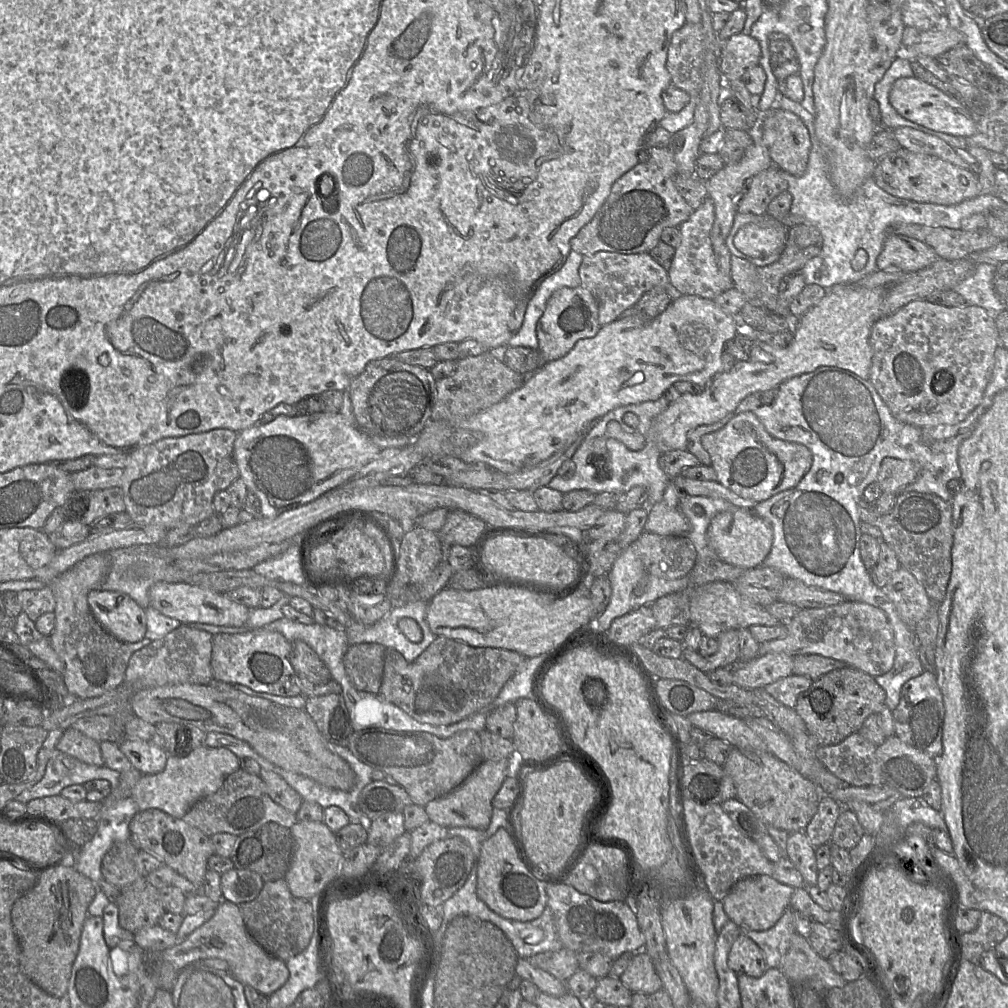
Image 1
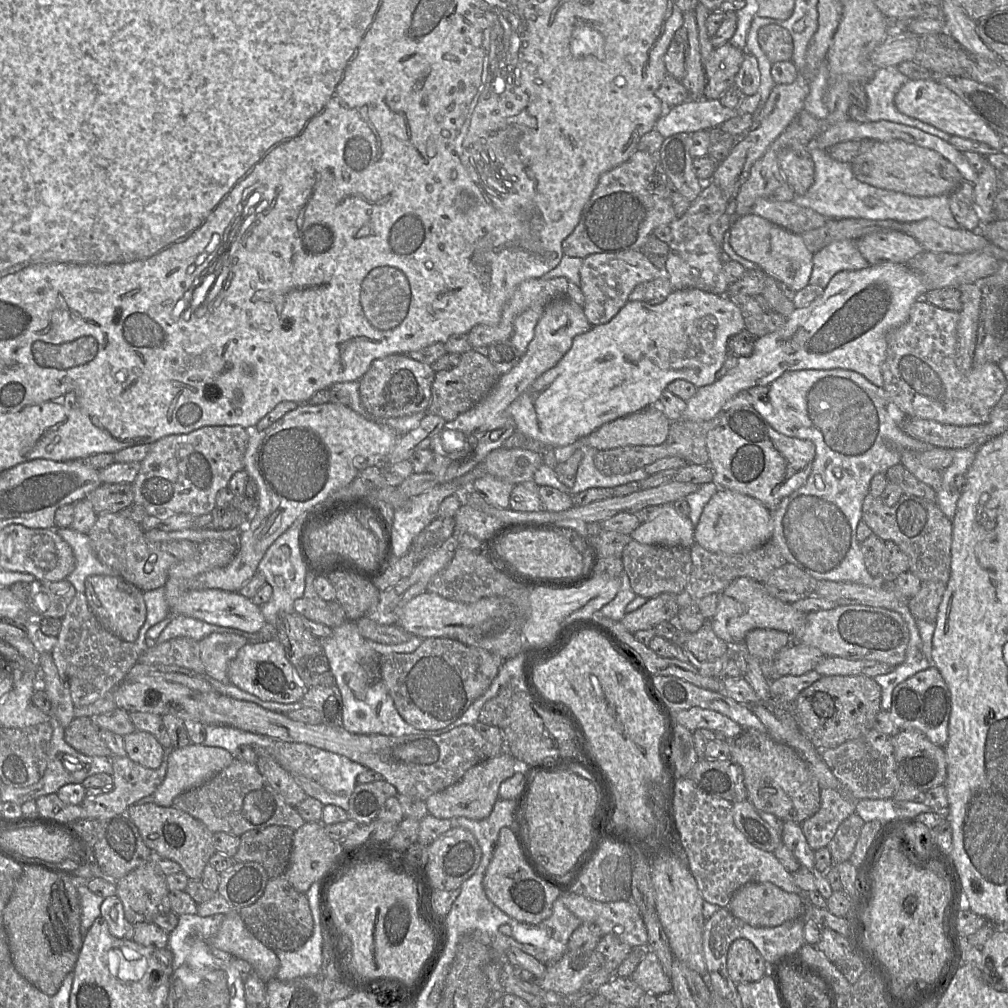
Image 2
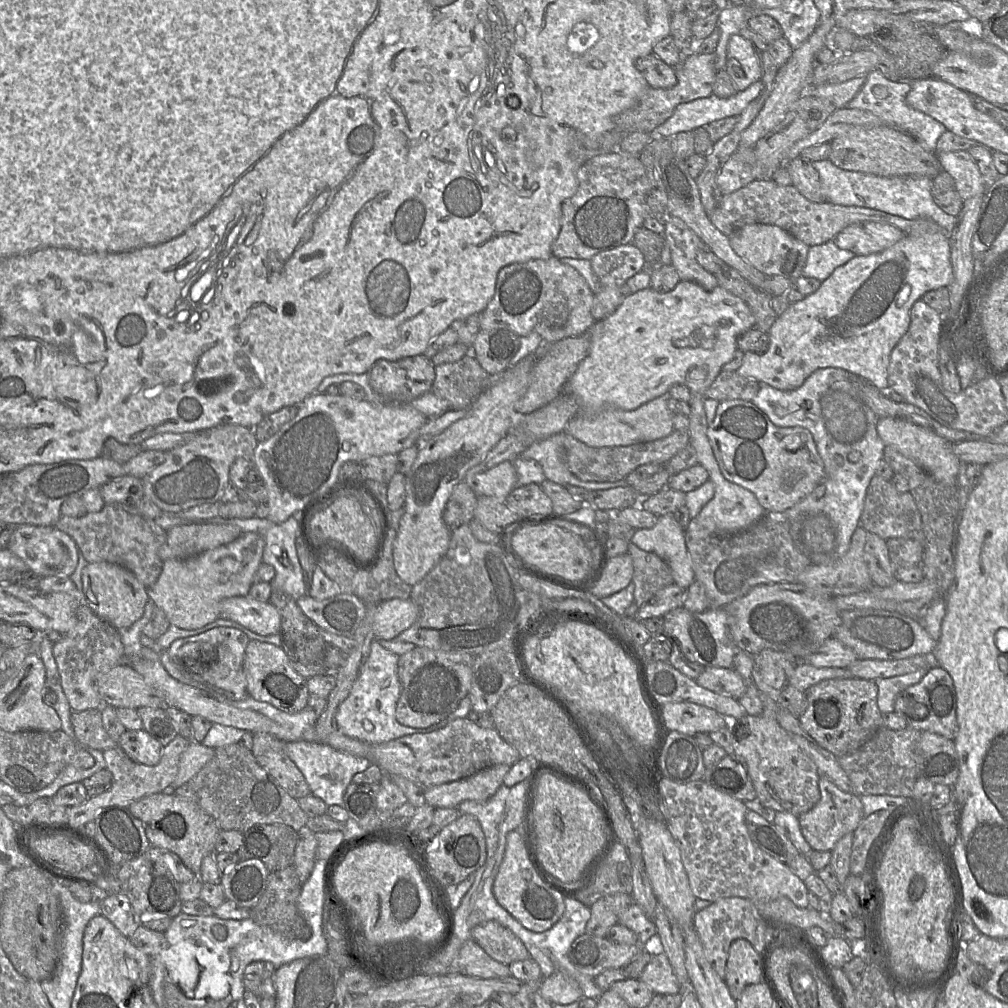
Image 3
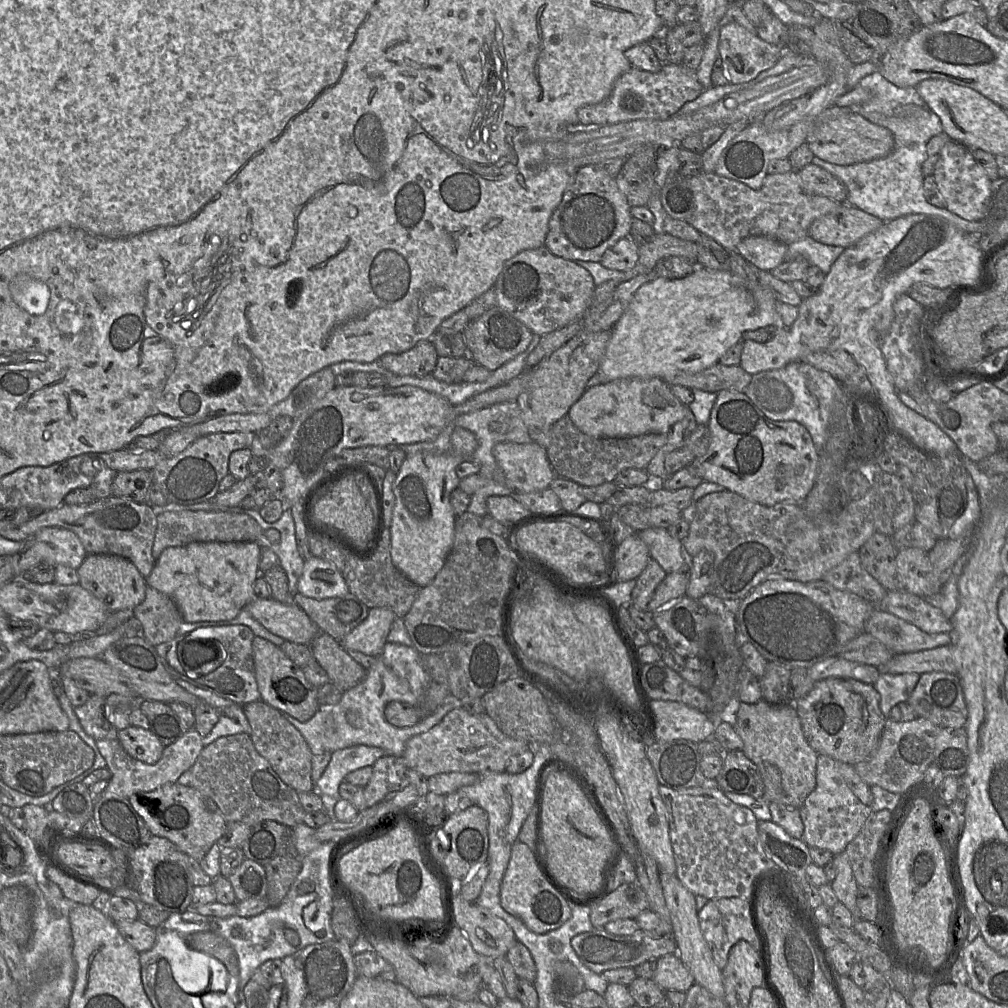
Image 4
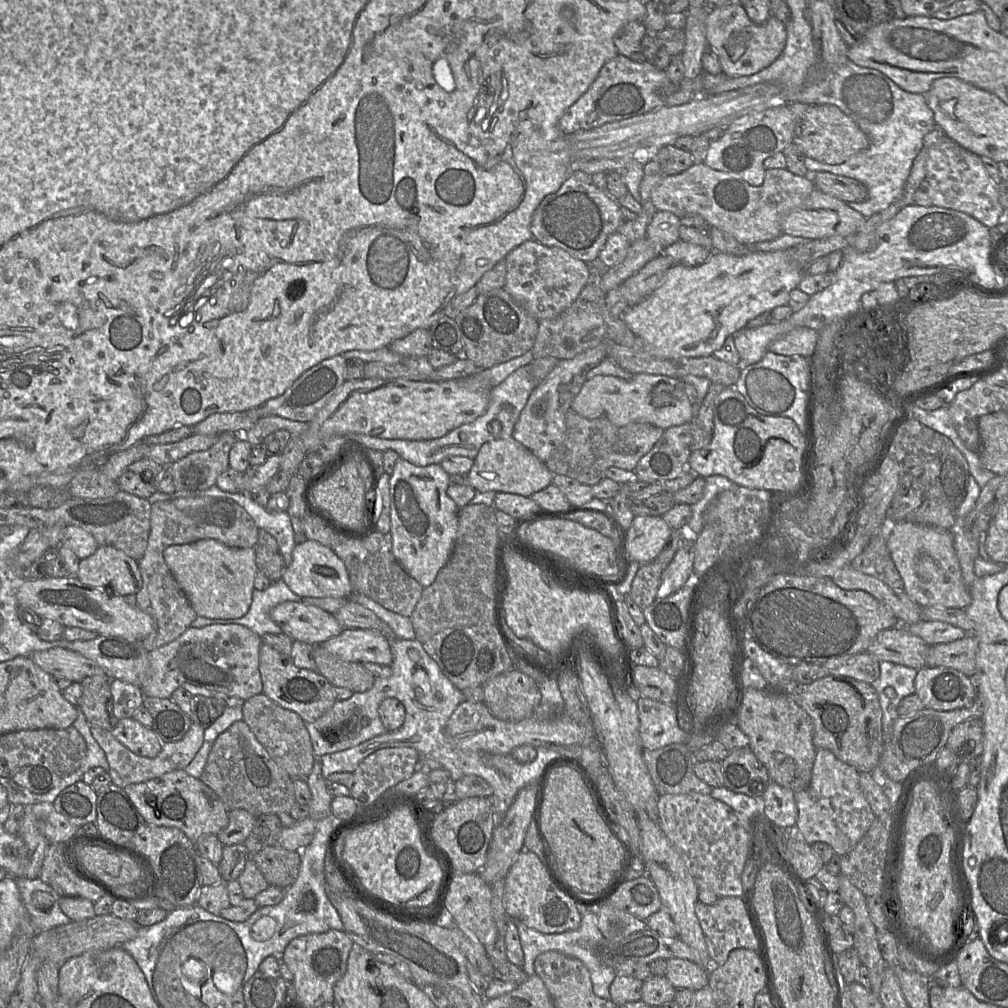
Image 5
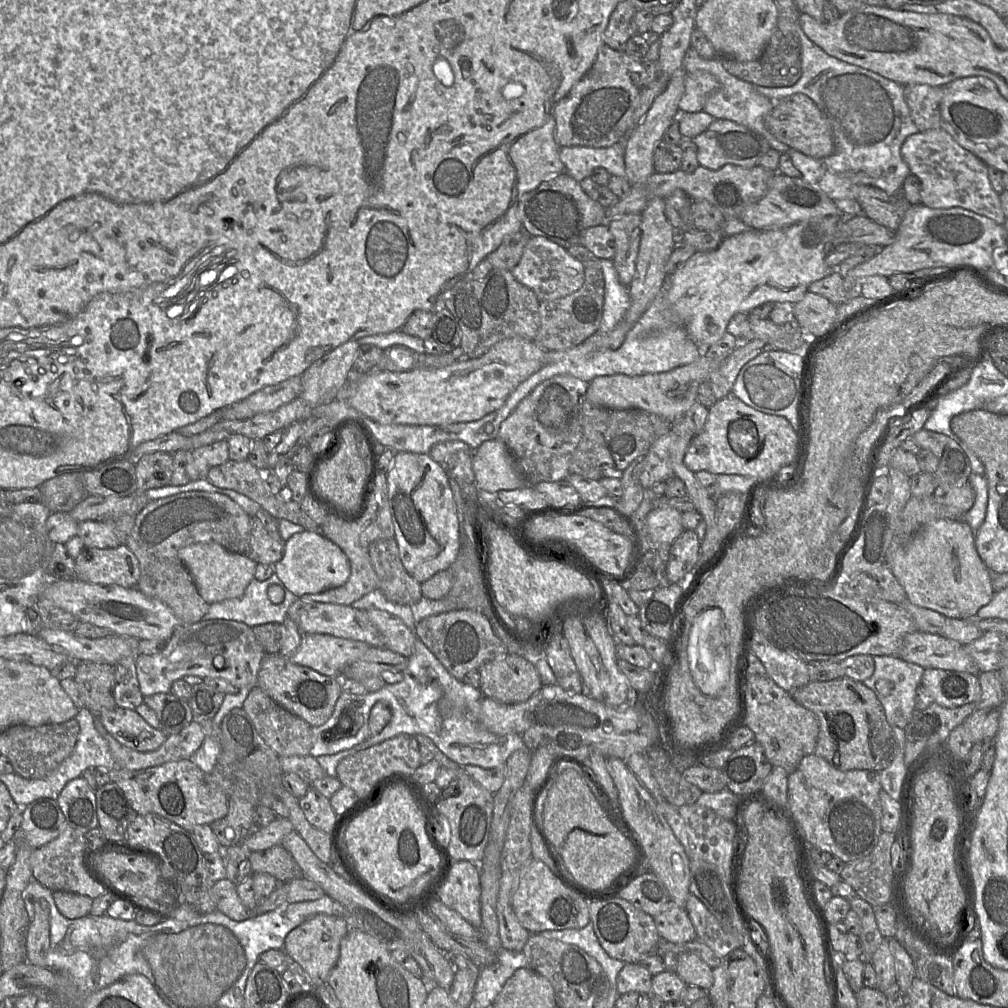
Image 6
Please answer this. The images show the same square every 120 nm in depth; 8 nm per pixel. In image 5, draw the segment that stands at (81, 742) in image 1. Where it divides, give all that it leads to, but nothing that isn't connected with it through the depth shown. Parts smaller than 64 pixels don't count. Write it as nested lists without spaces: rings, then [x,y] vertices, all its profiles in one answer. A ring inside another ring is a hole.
[[[107,675],[84,678],[80,682],[82,696],[78,708],[90,726],[98,726],[111,732],[119,720],[113,713],[110,682],[111,679]]]

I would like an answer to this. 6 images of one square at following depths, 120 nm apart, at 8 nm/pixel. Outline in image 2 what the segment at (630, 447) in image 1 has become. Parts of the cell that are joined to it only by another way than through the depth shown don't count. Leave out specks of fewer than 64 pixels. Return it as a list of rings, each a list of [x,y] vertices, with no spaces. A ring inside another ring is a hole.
[[[581,443],[574,448],[574,452],[581,450],[583,459],[581,460],[572,488],[568,488],[562,484],[558,478],[556,486],[549,484],[540,484],[542,486],[554,487],[564,493],[575,495],[590,488],[614,488],[630,482],[638,482],[646,479],[648,474],[644,468],[639,468],[629,473],[619,475],[605,475],[601,473],[594,464],[595,454],[599,451],[595,448],[585,447],[585,443]]]

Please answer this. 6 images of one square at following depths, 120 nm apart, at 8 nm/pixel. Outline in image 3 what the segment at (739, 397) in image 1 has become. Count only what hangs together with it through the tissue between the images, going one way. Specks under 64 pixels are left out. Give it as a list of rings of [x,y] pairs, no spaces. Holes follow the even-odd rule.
[[[936,232],[920,237],[905,235],[901,240],[891,247],[870,255],[859,256],[849,260],[846,264],[837,267],[832,274],[822,282],[820,288],[815,293],[806,296],[802,301],[791,303],[786,311],[780,315],[770,328],[769,347],[764,353],[744,352],[742,364],[736,371],[738,375],[754,379],[759,383],[768,384],[776,389],[789,391],[800,387],[805,379],[815,370],[820,368],[839,368],[862,378],[874,385],[881,392],[889,396],[888,366],[890,355],[894,347],[906,333],[910,325],[910,310],[913,304],[921,299],[923,295],[931,290],[941,287],[948,287],[953,281],[953,268],[951,263],[951,247],[948,232]]]

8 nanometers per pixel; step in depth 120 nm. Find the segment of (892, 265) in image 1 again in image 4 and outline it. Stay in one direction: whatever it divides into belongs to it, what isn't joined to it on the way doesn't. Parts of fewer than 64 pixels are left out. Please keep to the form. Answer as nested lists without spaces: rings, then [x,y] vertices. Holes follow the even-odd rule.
[[[841,204],[834,212],[811,224],[808,233],[811,238],[826,245],[847,248],[884,224],[880,218],[855,206]]]

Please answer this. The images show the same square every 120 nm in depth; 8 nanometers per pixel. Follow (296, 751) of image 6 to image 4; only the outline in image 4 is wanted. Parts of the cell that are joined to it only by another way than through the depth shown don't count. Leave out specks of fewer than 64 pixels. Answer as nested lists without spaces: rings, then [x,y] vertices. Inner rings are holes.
[[[262,699],[249,702],[243,708],[251,726],[251,739],[259,754],[268,760],[282,781],[297,792],[313,791],[313,754],[299,730],[289,722],[284,713]]]

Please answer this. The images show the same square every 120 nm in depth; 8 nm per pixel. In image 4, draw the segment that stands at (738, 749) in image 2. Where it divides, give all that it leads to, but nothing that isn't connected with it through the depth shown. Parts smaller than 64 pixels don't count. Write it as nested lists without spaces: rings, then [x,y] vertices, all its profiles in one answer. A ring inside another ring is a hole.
[[[764,699],[755,704],[741,702],[733,728],[743,741],[742,751],[760,772],[764,783],[761,799],[800,808],[815,788],[818,754],[804,737],[793,703],[770,704]]]

